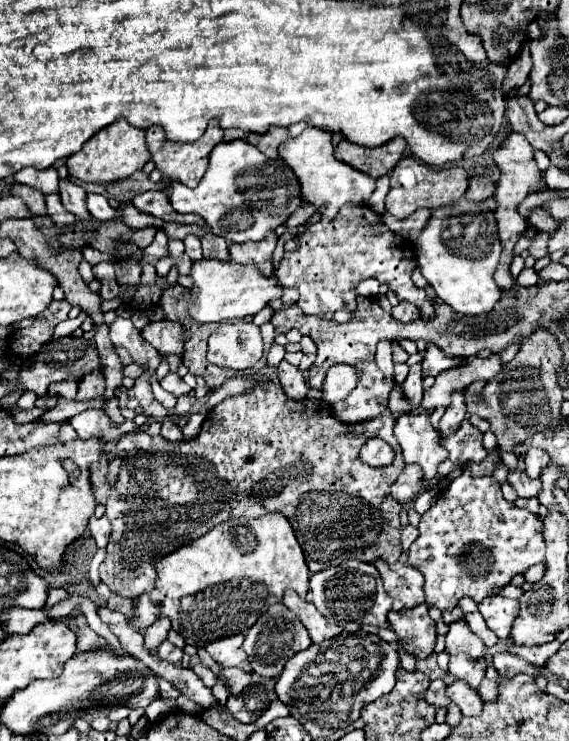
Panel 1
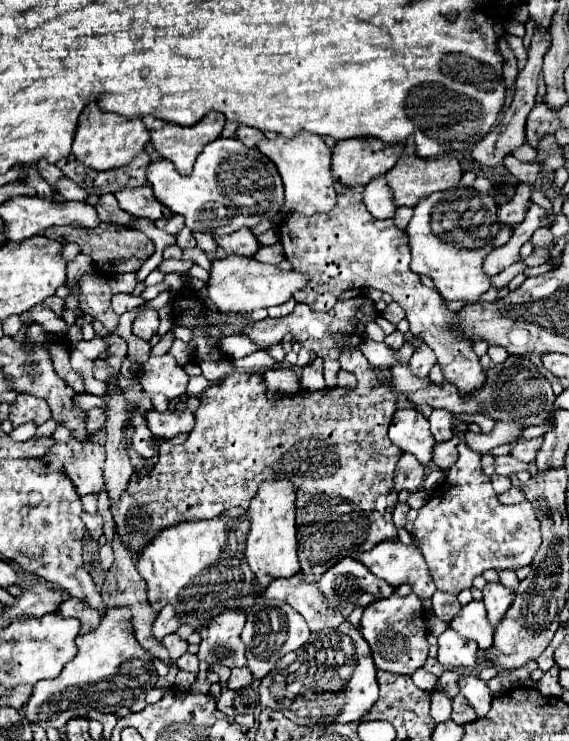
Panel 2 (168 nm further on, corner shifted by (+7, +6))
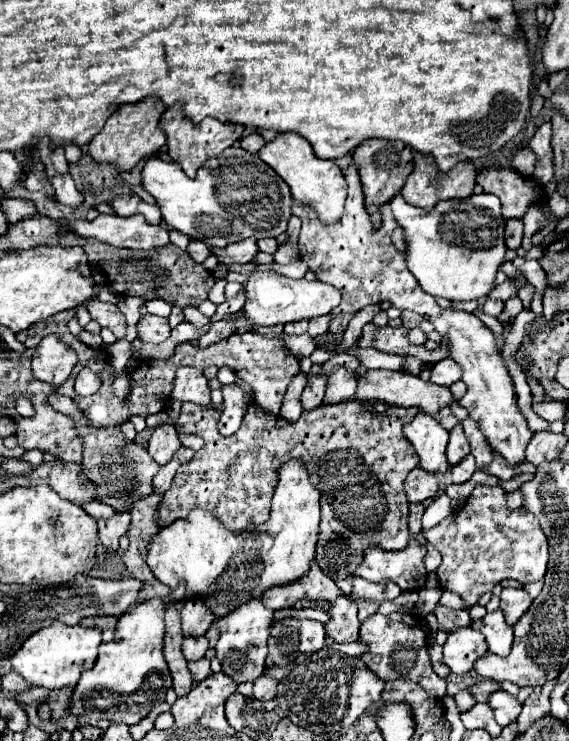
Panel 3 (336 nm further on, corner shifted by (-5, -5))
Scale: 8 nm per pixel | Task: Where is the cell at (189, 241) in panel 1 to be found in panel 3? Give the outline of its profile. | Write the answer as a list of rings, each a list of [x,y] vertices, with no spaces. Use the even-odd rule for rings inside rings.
[[[192,240],[190,246],[188,246],[188,254],[192,256],[192,260],[196,260],[198,264],[202,264],[202,262],[210,256],[210,250],[208,250],[208,246],[206,246],[204,242],[200,242],[200,240]]]

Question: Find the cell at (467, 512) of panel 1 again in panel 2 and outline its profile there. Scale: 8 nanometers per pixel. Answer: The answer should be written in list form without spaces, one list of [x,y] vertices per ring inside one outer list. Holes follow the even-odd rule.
[[[464,441],[458,445],[458,461],[448,469],[446,481],[442,487],[432,493],[428,503],[418,509],[418,517],[414,521],[414,531],[412,531],[414,545],[418,545],[420,553],[426,559],[428,571],[440,591],[458,595],[462,589],[472,587],[472,579],[482,575],[486,569],[520,569],[524,565],[530,565],[538,547],[540,547],[540,523],[536,521],[532,505],[528,501],[522,501],[518,505],[502,505],[492,489],[490,477],[484,475],[482,471],[482,461],[480,453],[474,453]]]

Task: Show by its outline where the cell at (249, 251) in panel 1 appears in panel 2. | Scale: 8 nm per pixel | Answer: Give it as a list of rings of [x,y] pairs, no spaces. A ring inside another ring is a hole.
[[[240,229],[236,233],[216,237],[216,243],[220,249],[224,249],[228,255],[244,255],[244,257],[254,257],[256,251],[262,247],[256,239],[256,235],[250,229]]]

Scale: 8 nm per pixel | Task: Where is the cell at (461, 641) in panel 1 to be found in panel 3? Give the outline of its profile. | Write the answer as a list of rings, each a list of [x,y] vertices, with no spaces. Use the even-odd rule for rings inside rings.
[[[500,610],[490,612],[490,614],[486,614],[486,618],[472,622],[472,628],[480,630],[486,636],[490,652],[494,652],[498,656],[508,656],[514,632],[512,632],[512,626],[506,624],[504,612],[500,612]]]

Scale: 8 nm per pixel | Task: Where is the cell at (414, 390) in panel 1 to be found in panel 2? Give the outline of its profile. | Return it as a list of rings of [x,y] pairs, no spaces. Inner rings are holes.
[[[422,345],[420,349],[414,351],[414,355],[410,357],[410,363],[408,363],[408,365],[410,365],[410,371],[412,371],[416,377],[426,377],[434,363],[436,363],[434,351],[432,351],[428,345]]]

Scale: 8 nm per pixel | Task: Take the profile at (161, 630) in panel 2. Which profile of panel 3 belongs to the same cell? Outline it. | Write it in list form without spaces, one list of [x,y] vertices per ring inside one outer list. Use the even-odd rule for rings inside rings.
[[[192,596],[186,600],[182,608],[184,636],[204,636],[214,620],[216,618],[212,616],[212,612],[208,612],[208,606],[204,604],[204,600],[200,600],[200,596]]]

